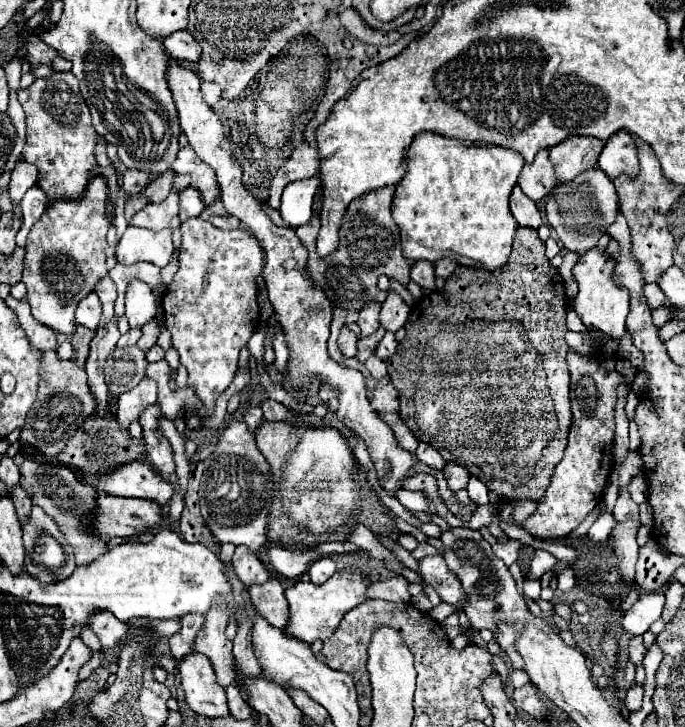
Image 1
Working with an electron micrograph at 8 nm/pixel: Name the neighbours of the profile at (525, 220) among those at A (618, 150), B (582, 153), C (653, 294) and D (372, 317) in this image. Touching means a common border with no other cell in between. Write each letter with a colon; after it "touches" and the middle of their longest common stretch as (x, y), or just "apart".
A: apart
B: apart
C: apart
D: apart

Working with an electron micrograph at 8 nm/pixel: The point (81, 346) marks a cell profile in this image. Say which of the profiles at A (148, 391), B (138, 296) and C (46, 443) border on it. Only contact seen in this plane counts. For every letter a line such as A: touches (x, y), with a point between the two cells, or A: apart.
A: apart
B: apart
C: touches (76, 364)

